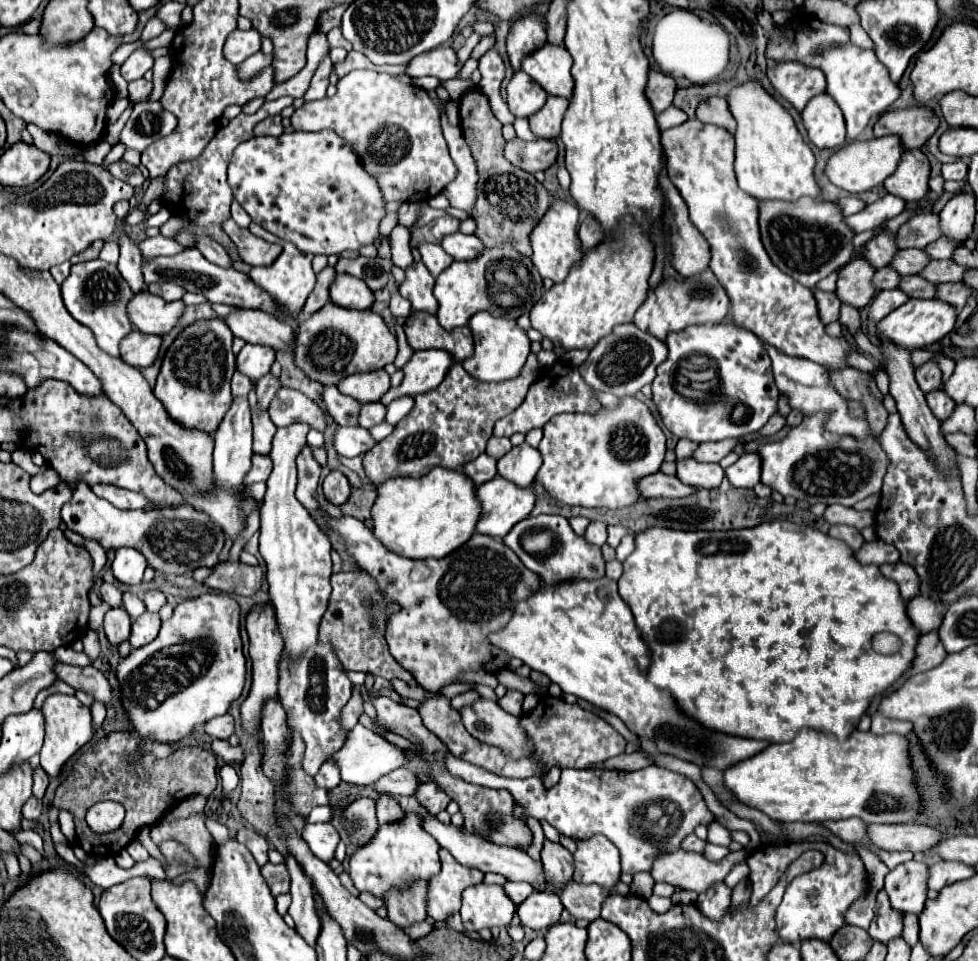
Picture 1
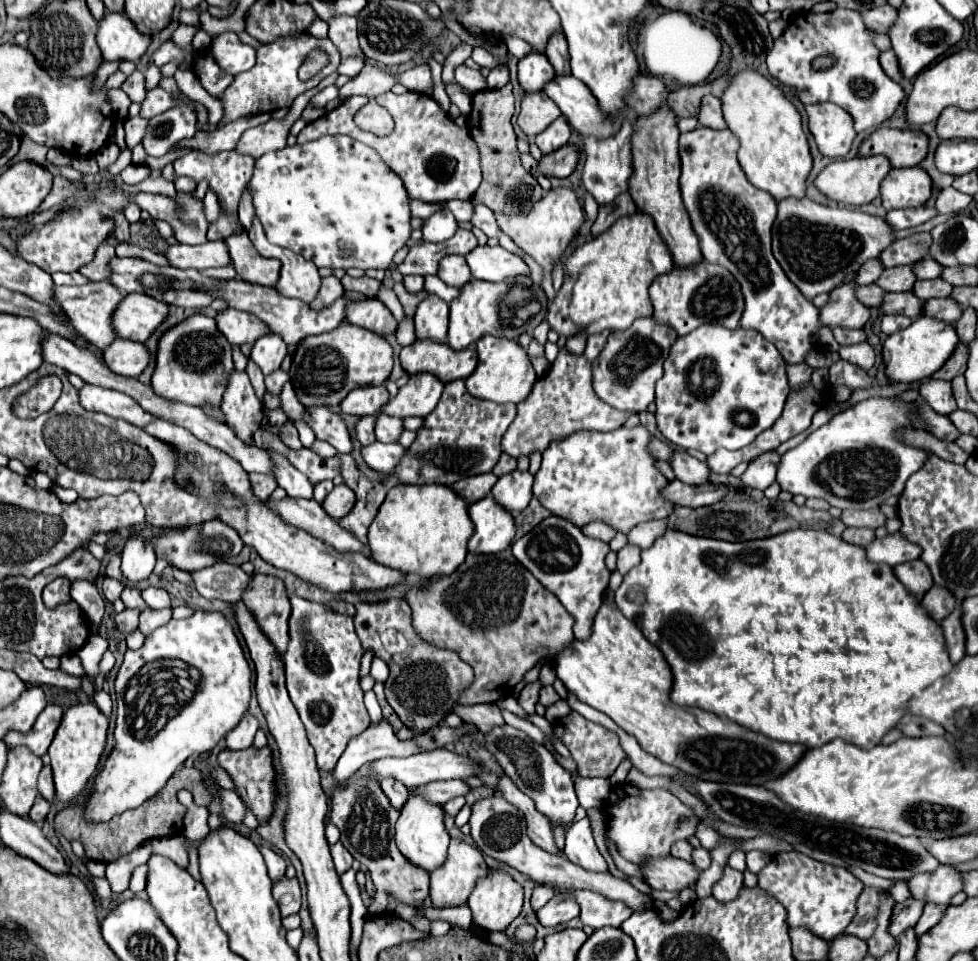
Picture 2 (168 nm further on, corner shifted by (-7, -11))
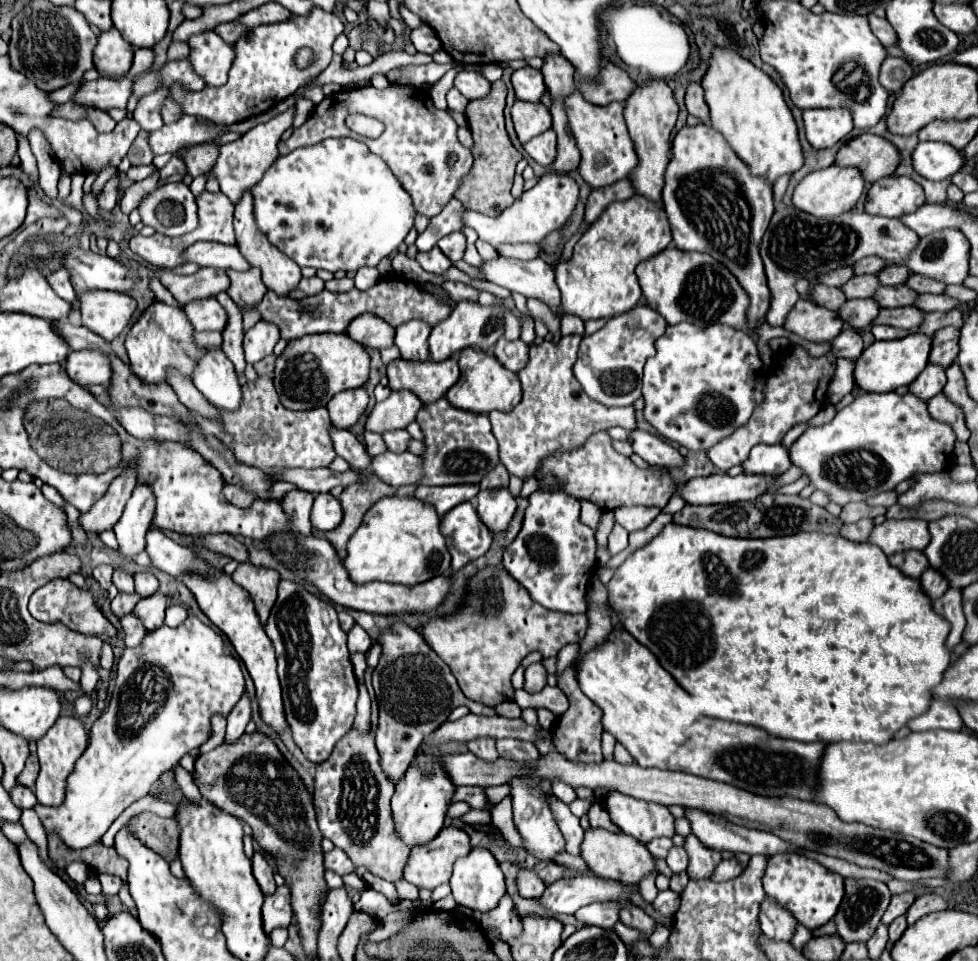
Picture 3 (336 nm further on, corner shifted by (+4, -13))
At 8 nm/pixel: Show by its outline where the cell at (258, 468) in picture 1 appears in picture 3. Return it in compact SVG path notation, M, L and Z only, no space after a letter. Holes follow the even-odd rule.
M226 484L222 492L224 492L226 500L228 500L230 504L238 506L238 508L250 508L252 502L254 502L252 496L248 496L248 492L244 492L242 488L236 488L236 486L232 486L232 484Z

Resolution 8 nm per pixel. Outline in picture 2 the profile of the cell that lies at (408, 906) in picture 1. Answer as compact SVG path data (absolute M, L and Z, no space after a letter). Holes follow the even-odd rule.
M363 776L353 784L343 786L343 790L337 788L331 800L329 820L339 828L341 844L351 852L355 860L359 860L371 872L371 880L377 892L369 906L369 912L377 912L379 902L389 904L391 898L415 908L417 902L425 902L425 898L429 896L429 874L425 870L419 870L417 866L411 866L411 862L403 862L403 856L395 846L393 832L397 818L399 810L389 806L387 796L379 788L379 782L371 782Z

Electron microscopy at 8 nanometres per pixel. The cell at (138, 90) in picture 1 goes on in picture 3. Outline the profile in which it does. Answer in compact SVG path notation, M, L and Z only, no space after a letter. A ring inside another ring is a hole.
M156 90L156 92L144 96L144 98L138 102L138 106L136 106L132 118L140 124L142 130L154 132L154 130L160 130L160 128L164 126L162 116L160 116L160 104L162 104L164 96L166 96L164 90Z

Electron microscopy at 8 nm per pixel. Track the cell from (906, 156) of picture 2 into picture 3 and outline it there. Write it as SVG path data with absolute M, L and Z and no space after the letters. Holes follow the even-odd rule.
M860 134L840 146L836 152L836 164L858 168L864 180L872 184L894 174L896 166L900 164L900 154L896 146L882 136Z

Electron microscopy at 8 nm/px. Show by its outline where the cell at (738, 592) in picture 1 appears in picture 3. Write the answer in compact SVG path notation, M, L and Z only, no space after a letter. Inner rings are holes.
M670 522L656 538L632 552L626 562L618 566L616 574L608 582L608 600L626 630L640 644L650 648L658 662L680 682L682 688L686 688L694 696L694 702L704 716L752 724L772 736L792 738L800 742L890 742L892 736L908 724L908 720L924 714L930 708L932 692L942 682L942 674L950 664L950 652L946 648L950 624L944 616L934 612L930 598L920 586L920 580L902 576L902 572L888 562L886 554L876 544L858 544L842 536L824 532L798 532L782 538L752 540L728 538L702 528L690 528Z

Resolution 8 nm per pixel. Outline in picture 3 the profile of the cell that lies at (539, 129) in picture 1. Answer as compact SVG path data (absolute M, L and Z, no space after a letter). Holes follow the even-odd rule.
M546 130L544 134L532 138L530 142L524 144L524 150L540 164L540 166L550 166L556 158L556 134L554 130Z

